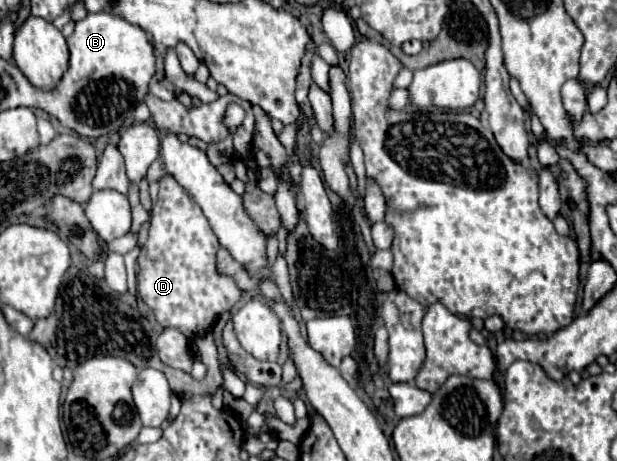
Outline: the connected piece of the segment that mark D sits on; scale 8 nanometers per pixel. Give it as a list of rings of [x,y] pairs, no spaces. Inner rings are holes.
[[[166,175],[160,179],[160,191],[158,201],[152,209],[152,221],[148,229],[148,239],[142,245],[140,257],[138,257],[138,295],[142,301],[154,311],[156,321],[162,327],[178,327],[188,337],[204,335],[212,325],[216,323],[218,315],[222,311],[230,311],[230,307],[240,299],[242,291],[236,287],[232,277],[220,275],[216,271],[216,251],[220,243],[214,235],[208,219],[204,217],[202,209],[196,205],[196,201],[176,183],[172,175]]]

